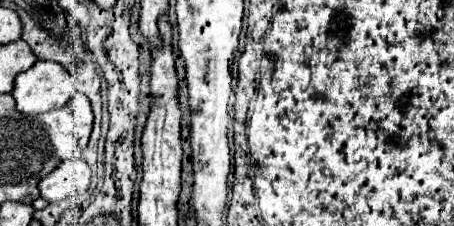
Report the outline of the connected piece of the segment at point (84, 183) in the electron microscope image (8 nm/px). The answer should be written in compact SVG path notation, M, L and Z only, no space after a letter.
M64 160L38 184L46 202L60 202L72 194L84 194L90 186L90 168L84 160Z

